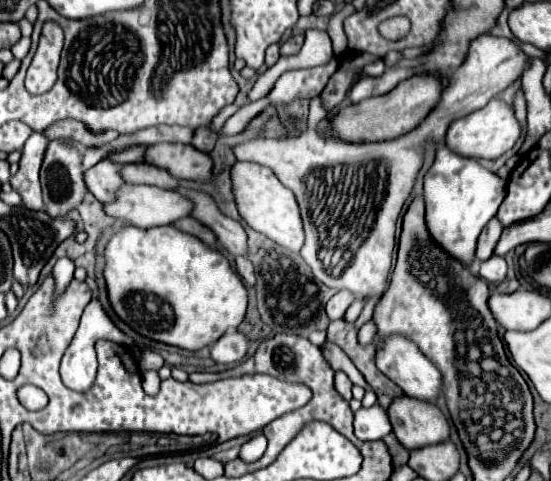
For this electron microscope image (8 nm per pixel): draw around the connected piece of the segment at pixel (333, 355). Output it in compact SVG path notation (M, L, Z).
M325 343L321 349L323 349L323 356L335 372L345 371L353 385L359 385L359 387L367 389L367 383L365 383L363 375L357 371L357 367L355 367L344 351L341 351L340 347L333 345L333 343Z

